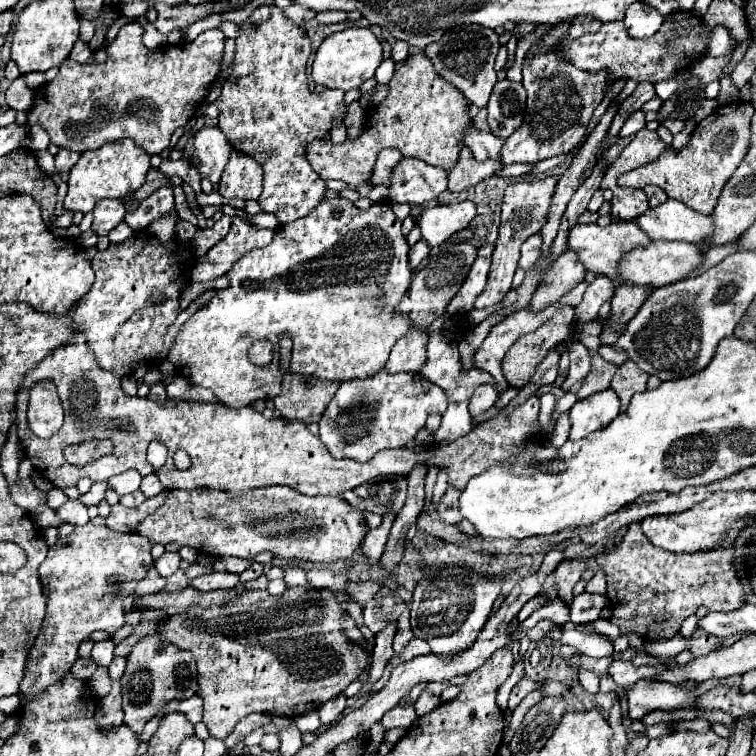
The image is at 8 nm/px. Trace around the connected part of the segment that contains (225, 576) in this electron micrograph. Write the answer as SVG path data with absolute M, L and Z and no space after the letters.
M209 573L195 577L191 585L199 591L213 591L213 589L233 589L239 583L239 575L233 573Z

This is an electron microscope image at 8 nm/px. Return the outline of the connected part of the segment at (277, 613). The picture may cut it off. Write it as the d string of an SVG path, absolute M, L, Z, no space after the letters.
M289 587L283 597L273 597L267 591L243 591L223 607L189 607L189 611L173 615L169 621L161 623L159 635L179 649L193 653L199 671L197 693L205 703L203 723L211 737L225 739L249 713L303 715L333 699L333 695L341 693L359 677L367 661L363 661L363 649L357 643L345 643L341 615L343 609L329 589L307 591L303 587Z

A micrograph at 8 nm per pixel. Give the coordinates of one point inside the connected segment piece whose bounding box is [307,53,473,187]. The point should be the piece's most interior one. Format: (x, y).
(424, 116)

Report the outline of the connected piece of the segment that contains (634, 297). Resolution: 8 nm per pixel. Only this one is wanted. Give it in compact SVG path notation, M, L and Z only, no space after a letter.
M623 283L617 285L615 295L611 299L611 321L609 327L603 327L603 335L601 335L601 343L603 345L611 345L617 341L617 335L621 333L623 325L639 311L639 307L645 303L645 299L651 295L653 285L633 285L633 283Z

